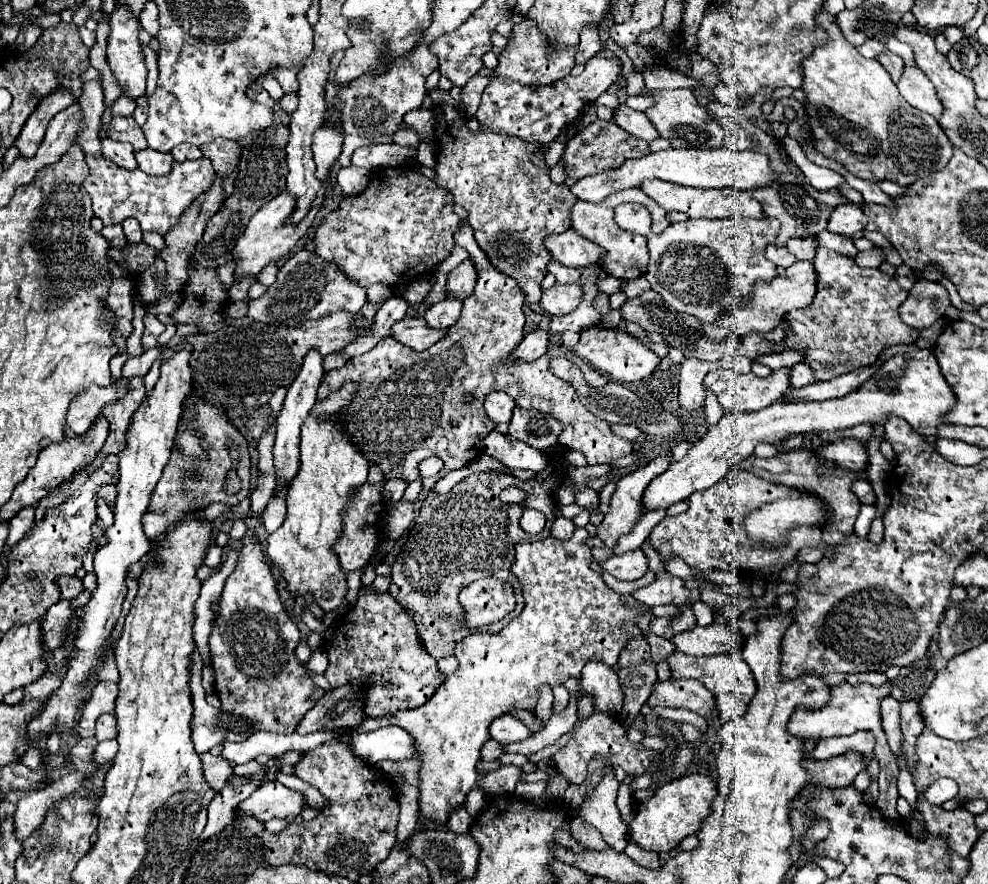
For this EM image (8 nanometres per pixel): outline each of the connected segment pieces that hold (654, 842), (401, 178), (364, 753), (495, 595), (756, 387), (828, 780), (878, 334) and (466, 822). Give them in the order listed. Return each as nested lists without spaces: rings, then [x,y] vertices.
[[[692,772],[678,780],[672,780],[666,786],[660,786],[650,800],[638,806],[638,812],[630,822],[630,838],[644,850],[668,852],[676,848],[686,836],[700,830],[702,822],[710,816],[710,806],[716,796],[716,782],[706,774]]]
[[[404,164],[374,174],[364,192],[356,196],[342,196],[340,206],[326,214],[312,242],[316,246],[314,252],[326,262],[334,262],[334,266],[338,266],[338,270],[342,270],[350,282],[358,282],[364,288],[378,282],[388,286],[404,286],[406,282],[422,276],[424,270],[438,266],[450,256],[458,226],[460,218],[454,212],[454,198],[450,198],[450,192],[442,190],[434,180],[416,172],[412,164]]]
[[[386,726],[368,734],[348,730],[342,740],[348,742],[362,760],[408,760],[418,752],[410,734],[400,726]]]
[[[484,578],[472,582],[460,592],[460,604],[466,610],[466,627],[482,628],[512,612],[516,600],[508,582]]]
[[[790,368],[776,370],[768,378],[758,378],[752,372],[744,374],[744,378],[738,386],[732,386],[726,392],[718,394],[718,404],[726,412],[762,410],[762,408],[778,402],[782,398],[782,394],[788,390],[788,386],[790,386],[788,374],[790,374]]]
[[[848,752],[830,760],[808,760],[806,768],[816,786],[832,790],[838,786],[850,786],[856,774],[866,768],[866,762],[860,754]]]
[[[818,246],[812,264],[818,278],[816,296],[808,308],[786,314],[784,326],[788,330],[782,342],[790,350],[804,354],[802,362],[810,366],[818,382],[874,364],[878,354],[888,346],[912,344],[918,340],[920,330],[906,326],[898,314],[908,292],[902,290],[892,276],[880,270],[860,268],[854,260],[838,256],[822,246]]]
[[[458,806],[458,808],[454,808],[454,810],[450,812],[450,816],[448,816],[448,824],[450,824],[452,832],[462,832],[462,834],[464,834],[464,832],[470,830],[472,818],[470,818],[470,814],[466,812],[464,806]]]

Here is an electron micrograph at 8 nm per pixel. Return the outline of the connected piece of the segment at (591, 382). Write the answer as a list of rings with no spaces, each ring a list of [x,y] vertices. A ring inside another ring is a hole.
[[[574,354],[572,358],[574,358],[574,364],[578,364],[578,366],[580,366],[580,370],[582,370],[584,378],[586,378],[588,386],[606,386],[606,382],[608,382],[608,378],[606,378],[606,376],[602,376],[602,374],[600,374],[600,372],[596,372],[594,368],[590,368],[590,366],[588,366],[588,362],[586,362],[586,360],[582,360],[582,358],[578,358],[576,354]]]

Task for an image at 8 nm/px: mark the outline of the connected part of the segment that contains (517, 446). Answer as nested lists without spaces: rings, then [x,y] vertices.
[[[490,430],[490,434],[484,438],[484,448],[488,456],[500,460],[508,468],[524,468],[540,472],[546,466],[544,452],[534,450],[524,442],[510,442],[510,438],[506,438],[506,434],[498,430]]]

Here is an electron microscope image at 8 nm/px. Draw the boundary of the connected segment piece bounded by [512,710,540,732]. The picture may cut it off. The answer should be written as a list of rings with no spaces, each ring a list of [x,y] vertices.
[[[516,710],[516,712],[512,712],[516,718],[520,718],[532,732],[538,732],[540,730],[540,722],[536,720],[536,716],[534,714],[530,714],[530,712],[526,712],[526,710]]]

